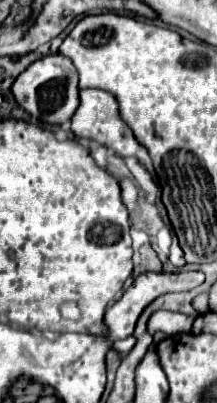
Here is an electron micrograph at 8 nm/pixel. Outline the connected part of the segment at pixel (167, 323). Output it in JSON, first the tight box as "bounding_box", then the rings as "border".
{"bounding_box":[148,311,196,335],"border":[[[156,311],[148,321],[148,331],[164,331],[166,335],[178,335],[178,333],[190,333],[192,325],[196,321],[196,315],[184,315],[178,311]]]}

